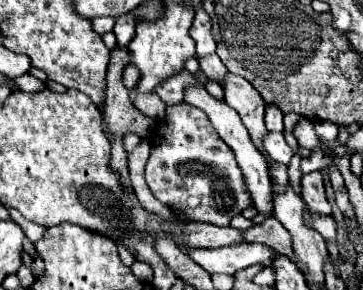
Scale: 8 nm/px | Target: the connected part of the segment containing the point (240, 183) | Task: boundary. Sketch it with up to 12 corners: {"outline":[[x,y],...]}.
{"outline":[[191,105],[155,127],[145,181],[189,221],[229,225],[251,193]]}

